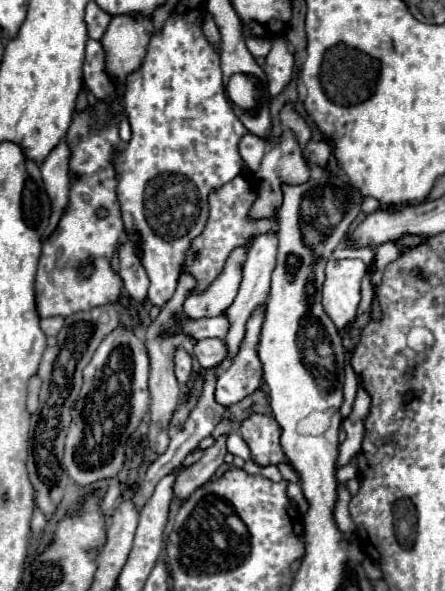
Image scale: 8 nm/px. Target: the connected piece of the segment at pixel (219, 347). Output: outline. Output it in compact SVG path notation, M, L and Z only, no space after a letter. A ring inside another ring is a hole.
M205 338L189 348L189 354L203 368L217 368L227 358L227 344L223 338Z

